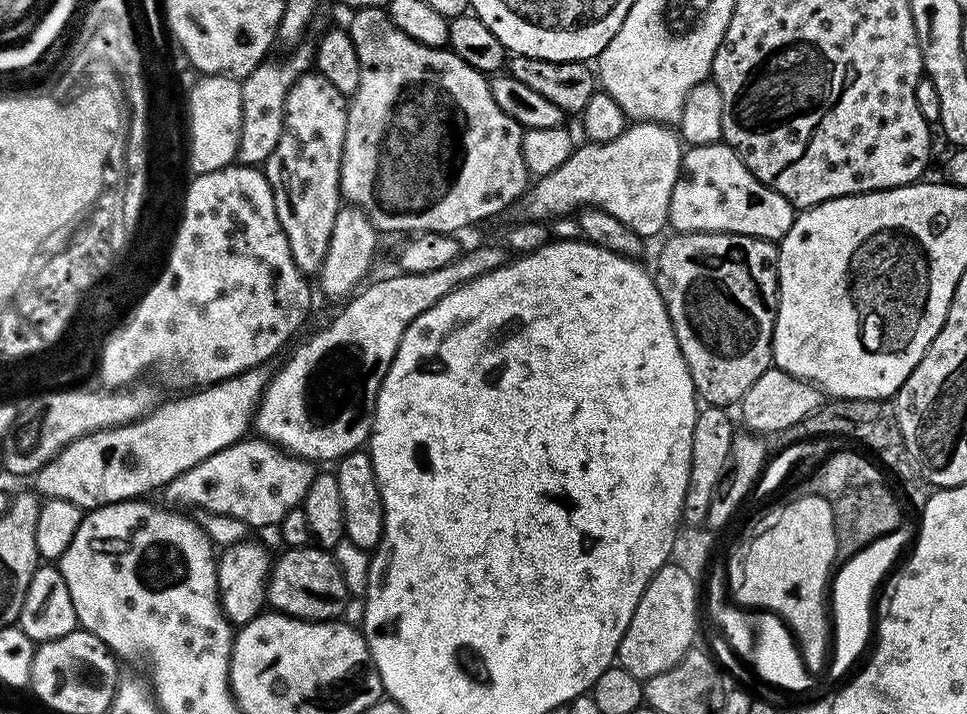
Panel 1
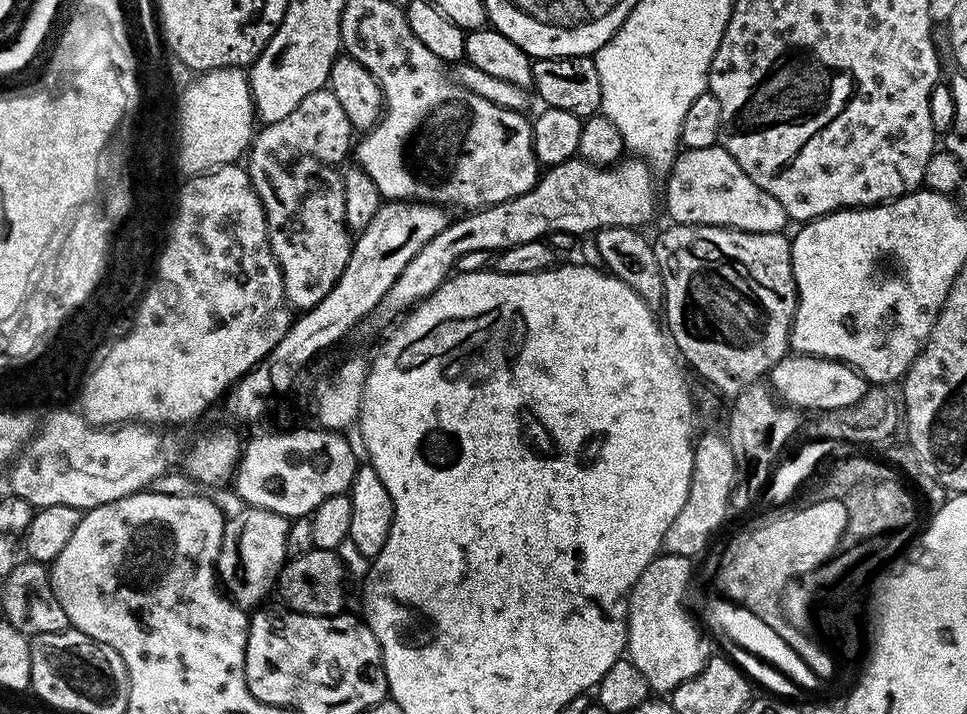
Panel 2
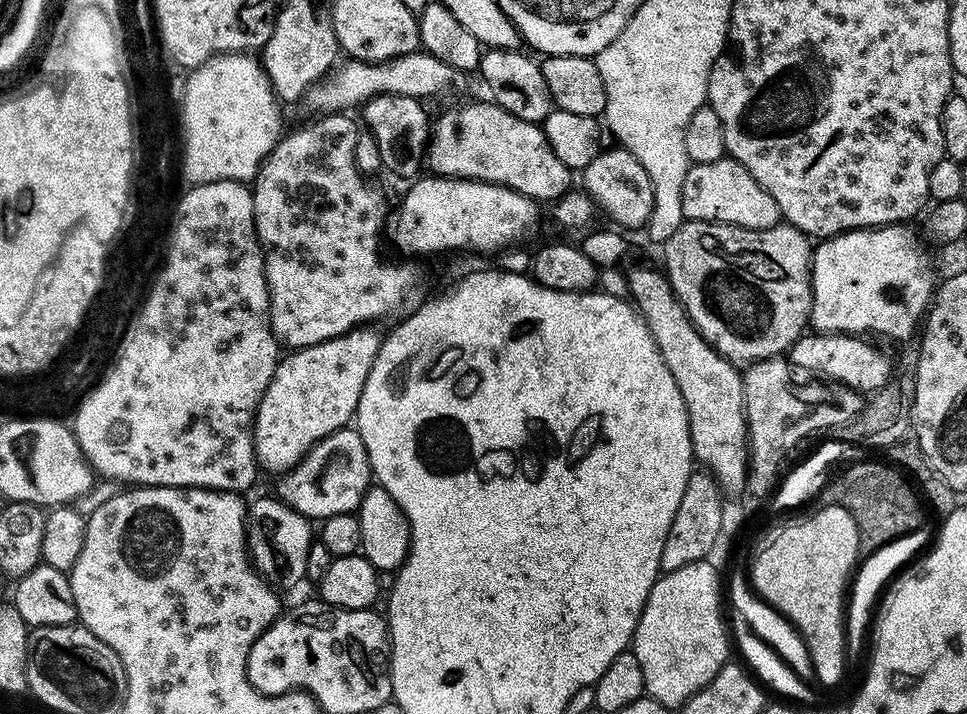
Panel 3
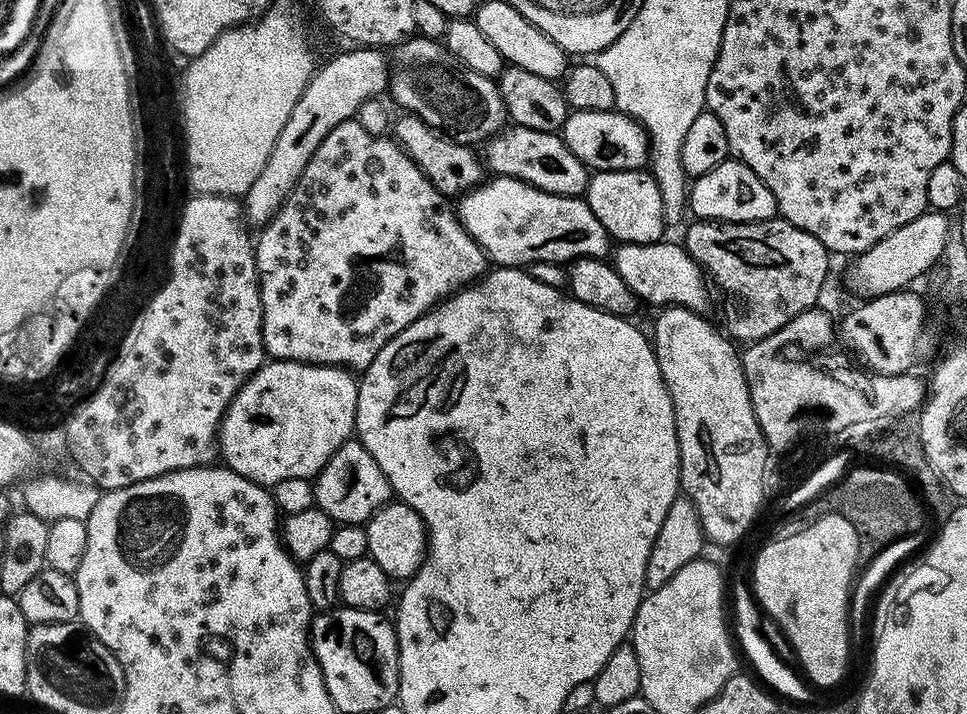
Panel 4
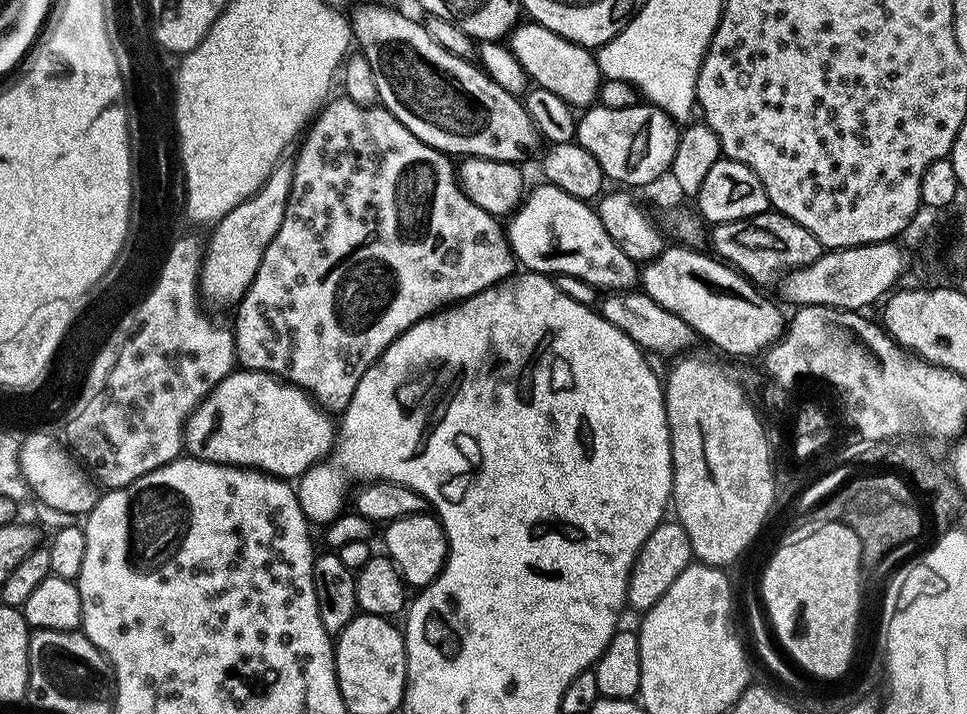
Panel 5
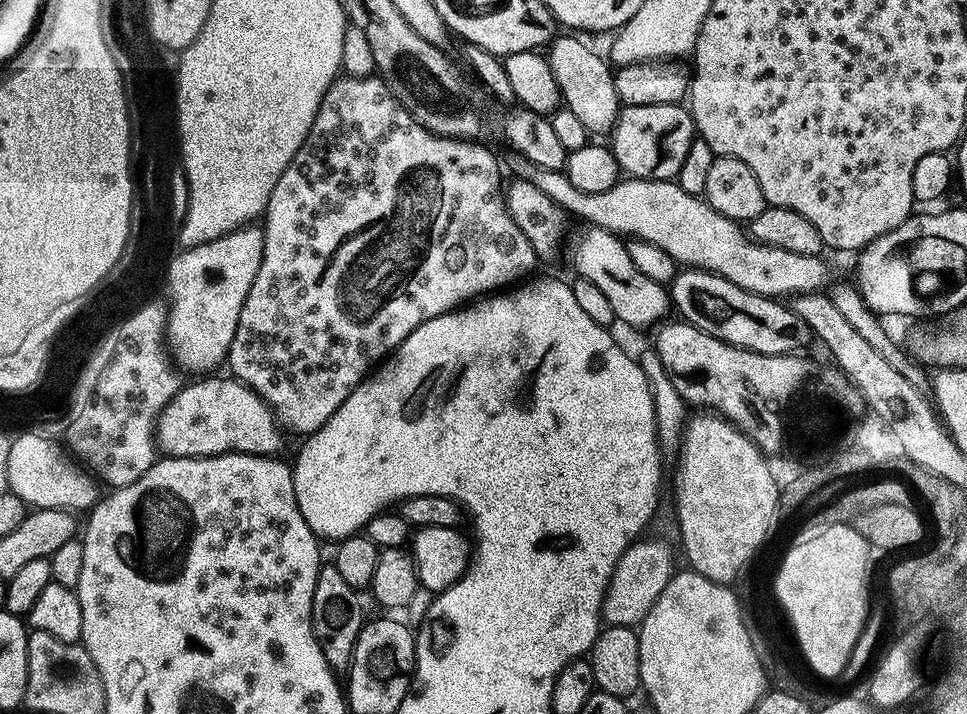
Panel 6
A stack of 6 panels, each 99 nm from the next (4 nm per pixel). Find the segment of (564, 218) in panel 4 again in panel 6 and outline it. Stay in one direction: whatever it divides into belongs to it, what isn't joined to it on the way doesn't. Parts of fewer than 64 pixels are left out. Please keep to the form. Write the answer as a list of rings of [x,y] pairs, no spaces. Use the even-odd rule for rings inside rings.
[[[595,226],[585,227],[585,232],[576,240],[576,245],[572,248],[572,264],[576,267],[575,275],[586,279],[598,286],[602,293],[605,294],[610,306],[613,307],[615,319],[621,324],[629,324],[632,328],[648,328],[659,325],[665,319],[664,316],[668,310],[670,312],[670,295],[669,289],[658,282],[650,282],[646,274],[642,274],[635,268],[634,262],[630,259],[627,243],[619,235],[608,232],[606,229]]]

